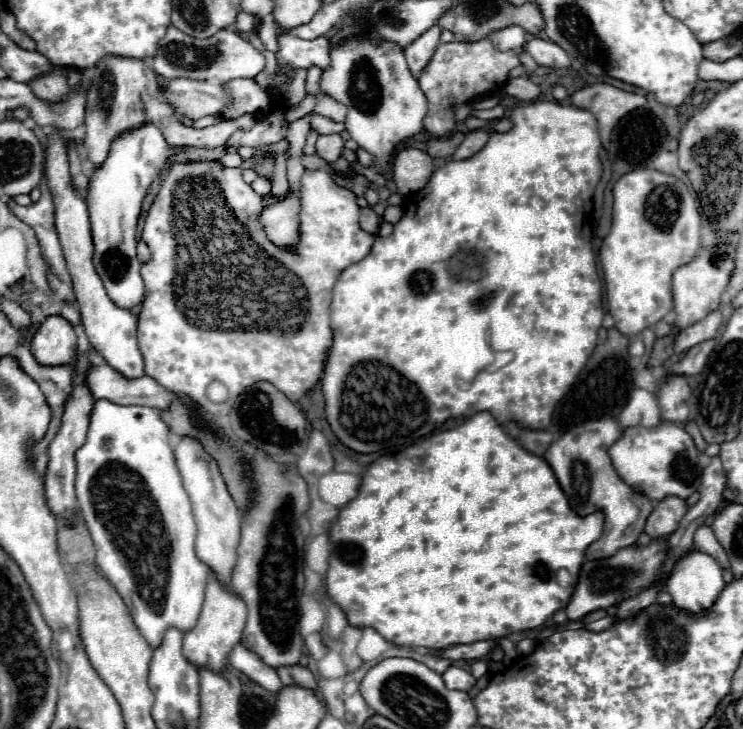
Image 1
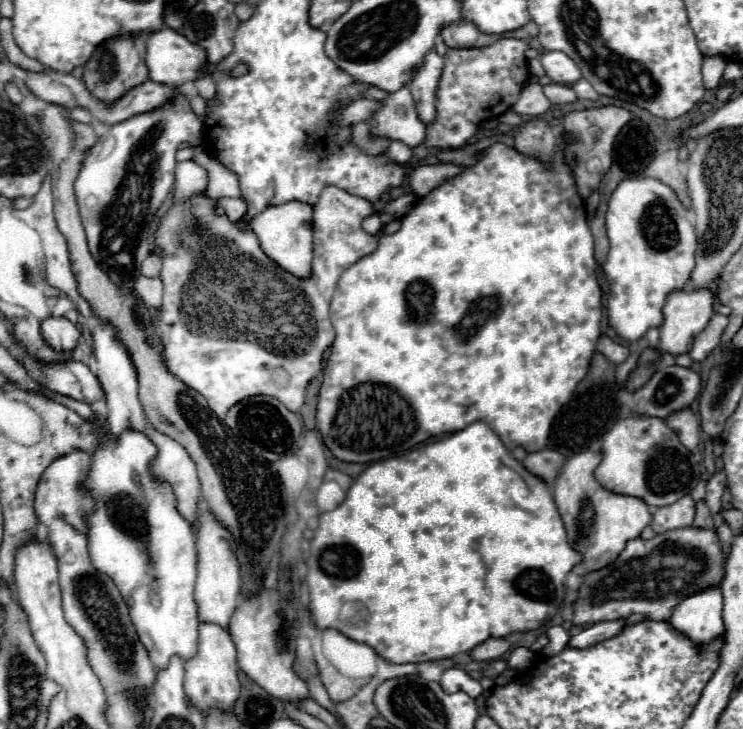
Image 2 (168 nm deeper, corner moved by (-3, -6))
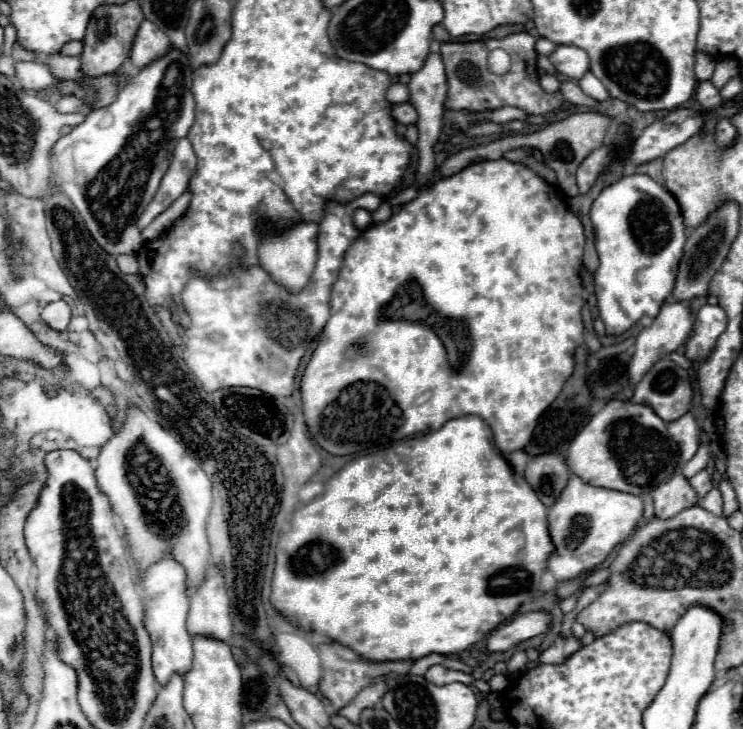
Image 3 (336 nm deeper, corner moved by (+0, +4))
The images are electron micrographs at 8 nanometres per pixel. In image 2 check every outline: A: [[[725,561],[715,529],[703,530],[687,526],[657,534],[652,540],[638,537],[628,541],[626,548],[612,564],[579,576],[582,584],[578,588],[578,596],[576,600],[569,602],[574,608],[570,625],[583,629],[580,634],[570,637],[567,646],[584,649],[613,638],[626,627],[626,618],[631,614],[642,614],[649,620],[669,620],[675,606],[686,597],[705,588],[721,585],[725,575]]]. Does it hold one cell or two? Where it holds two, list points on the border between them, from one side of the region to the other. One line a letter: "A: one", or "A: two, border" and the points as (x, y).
A: two, border (625, 619), (619, 617), (598, 621), (583, 628)

